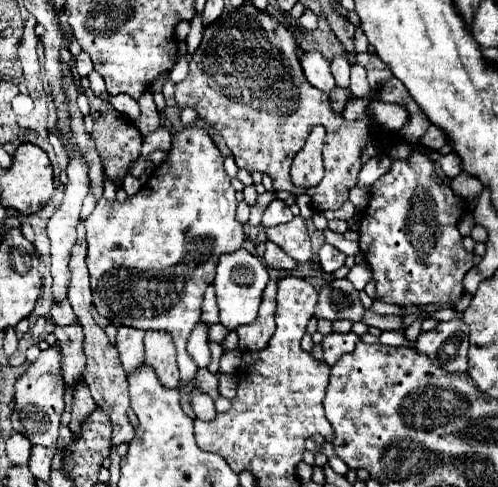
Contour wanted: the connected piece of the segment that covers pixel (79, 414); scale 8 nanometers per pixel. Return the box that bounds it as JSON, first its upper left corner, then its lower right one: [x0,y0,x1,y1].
[68,382,96,438]

